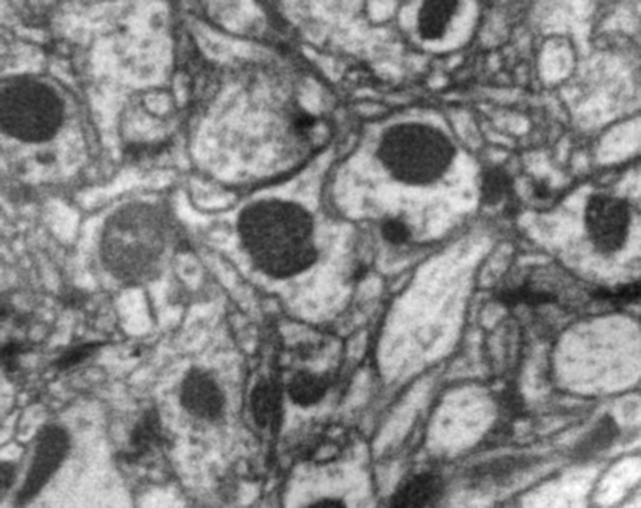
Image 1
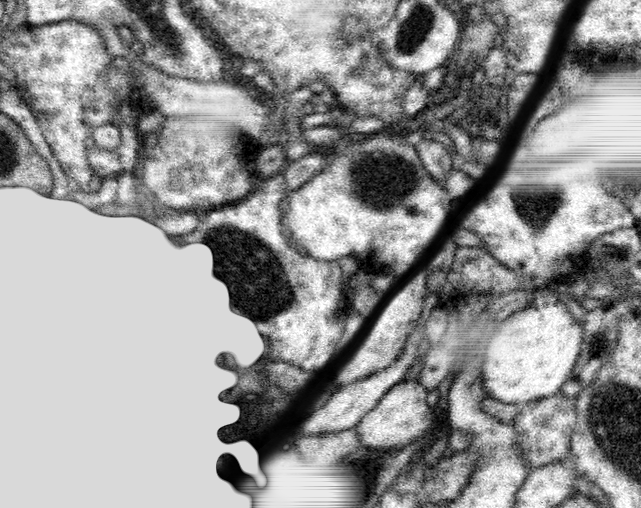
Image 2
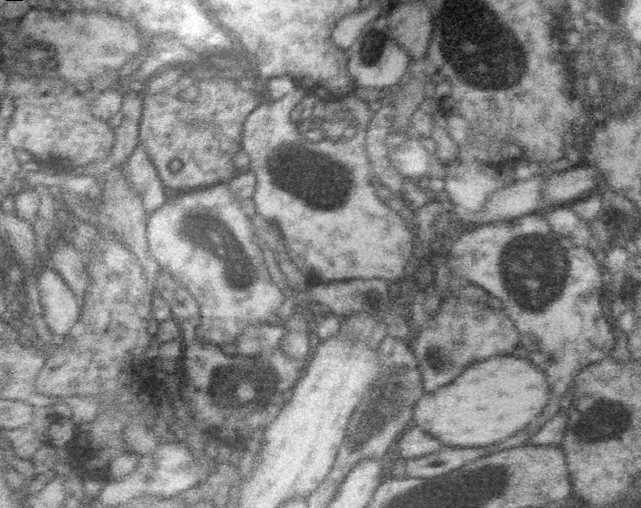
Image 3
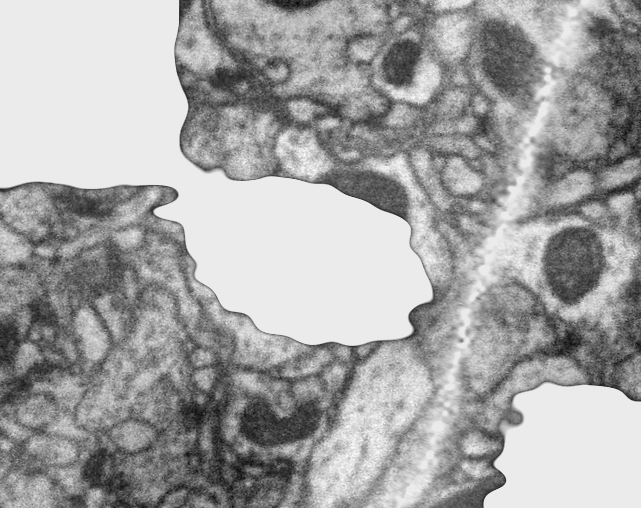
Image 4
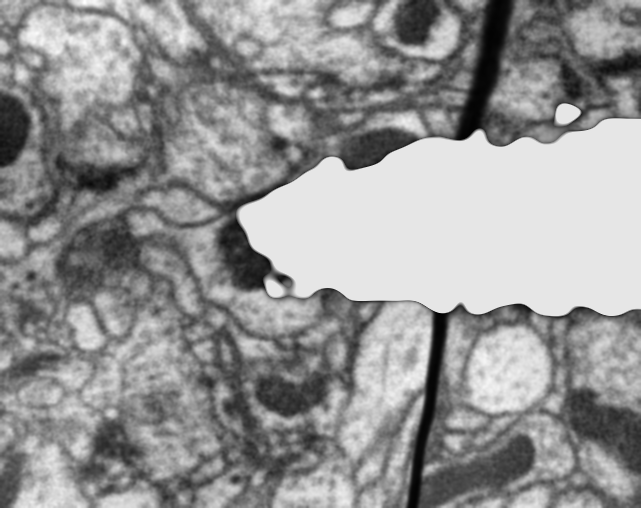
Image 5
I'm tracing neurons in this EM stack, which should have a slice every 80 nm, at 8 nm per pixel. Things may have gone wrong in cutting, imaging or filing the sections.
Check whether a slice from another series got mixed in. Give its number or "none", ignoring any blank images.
none

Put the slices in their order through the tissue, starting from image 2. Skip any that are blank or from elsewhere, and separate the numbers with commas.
2, 1, 5, 4, 3

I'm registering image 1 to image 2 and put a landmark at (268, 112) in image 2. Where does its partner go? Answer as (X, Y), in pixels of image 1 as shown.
(312, 83)

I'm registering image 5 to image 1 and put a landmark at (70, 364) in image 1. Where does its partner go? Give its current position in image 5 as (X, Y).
(25, 377)

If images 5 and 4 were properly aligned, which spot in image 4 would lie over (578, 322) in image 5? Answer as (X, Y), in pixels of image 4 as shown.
(629, 359)

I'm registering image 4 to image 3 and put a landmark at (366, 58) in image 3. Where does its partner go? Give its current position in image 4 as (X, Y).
(393, 73)

